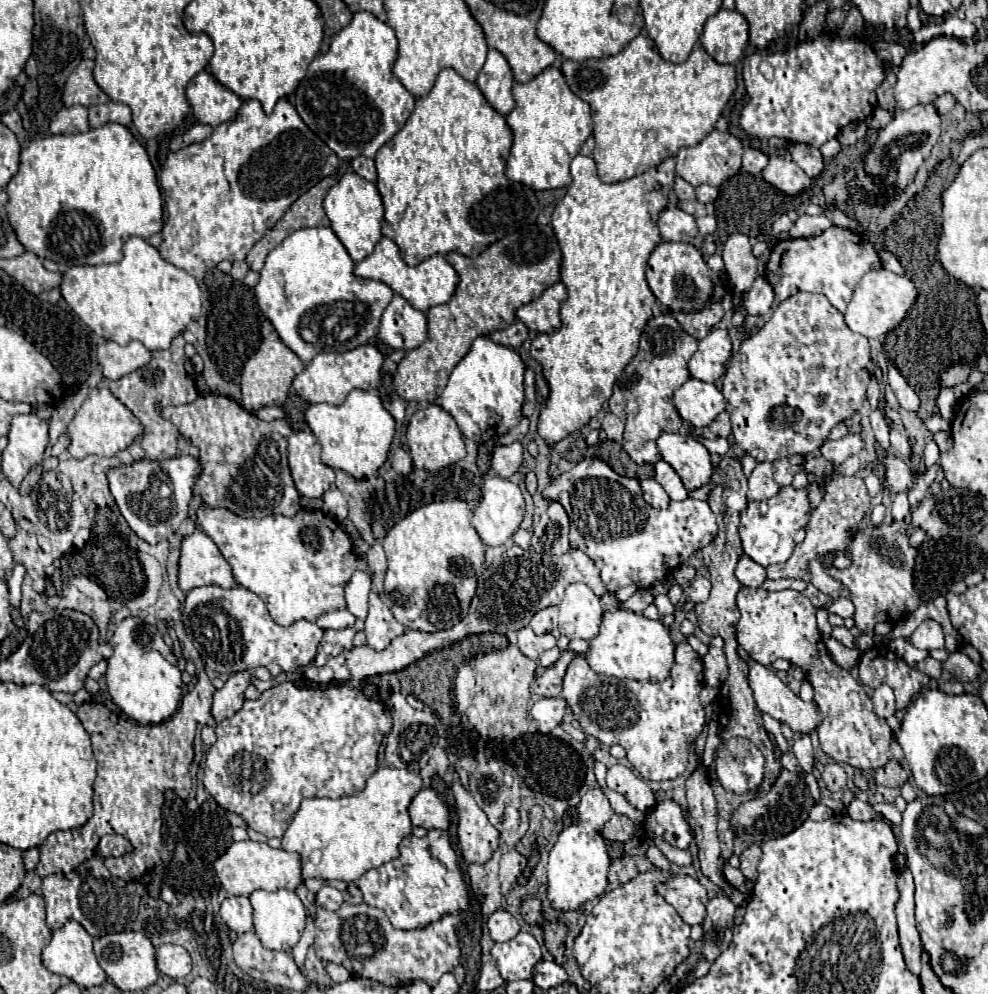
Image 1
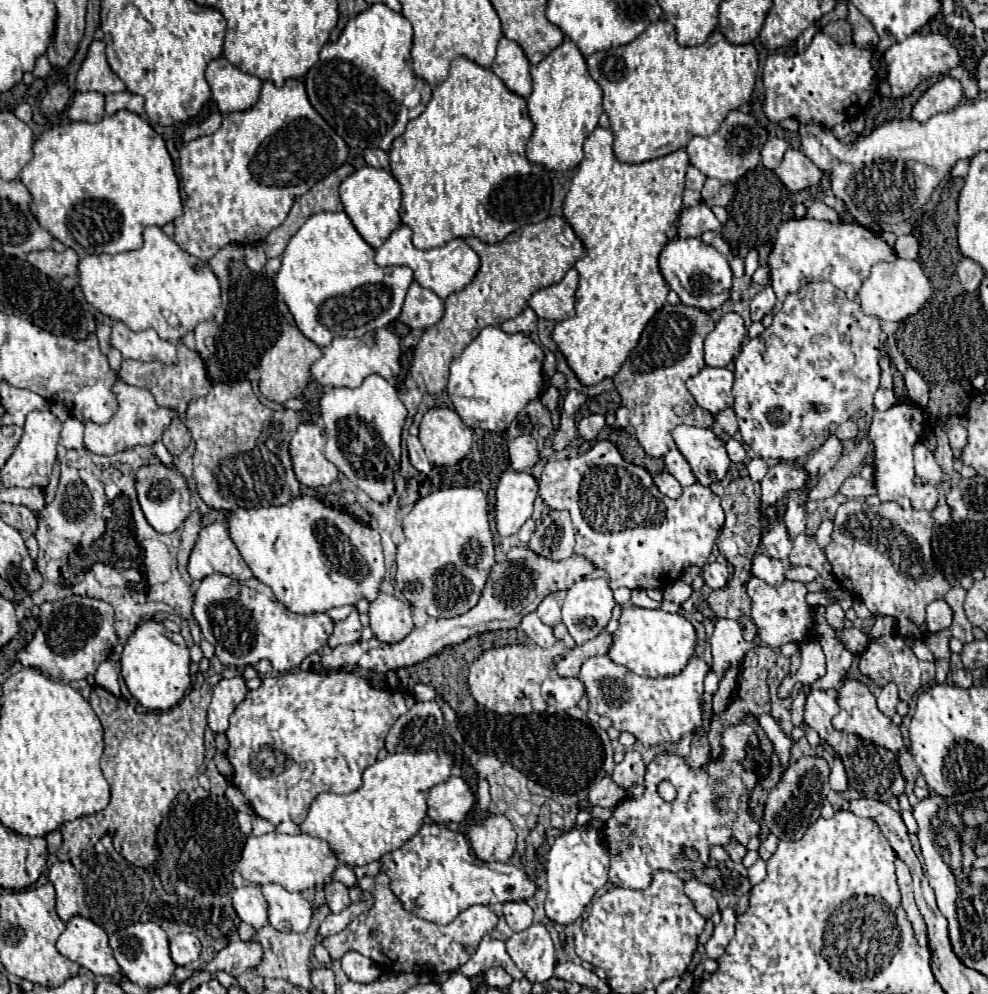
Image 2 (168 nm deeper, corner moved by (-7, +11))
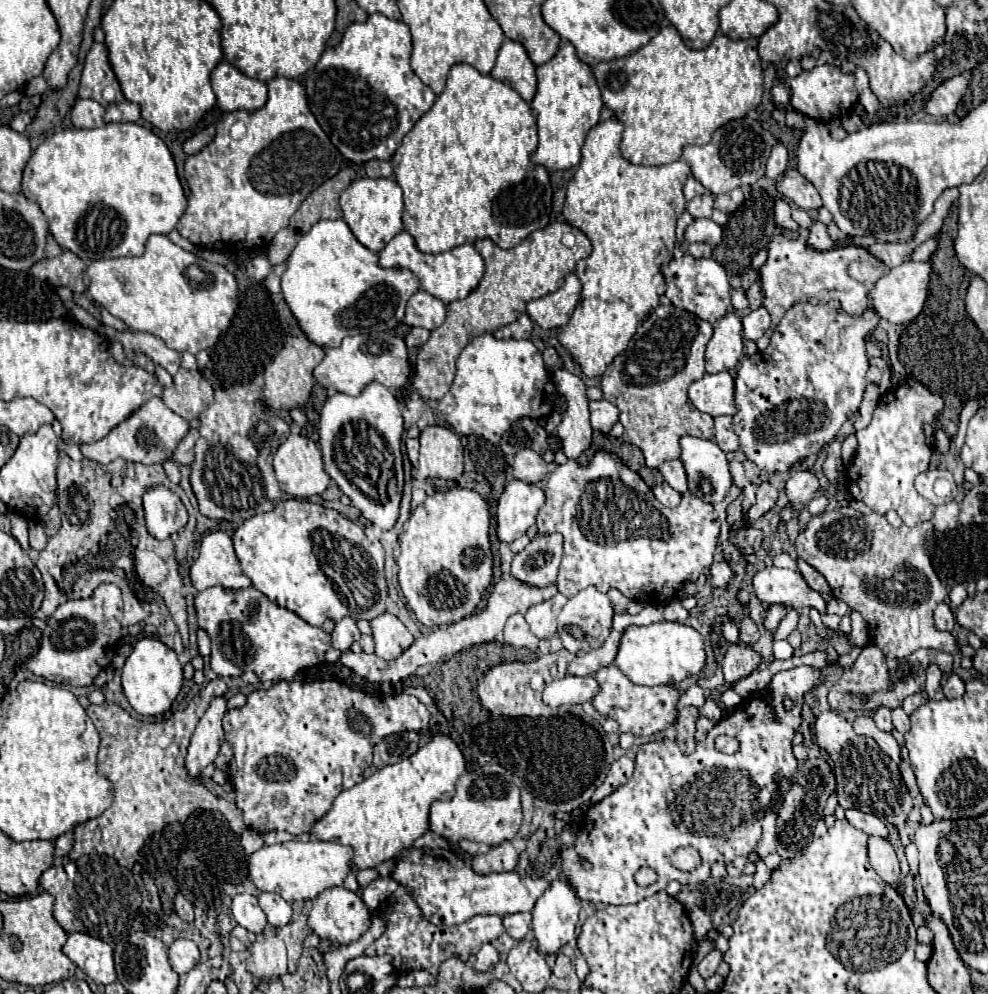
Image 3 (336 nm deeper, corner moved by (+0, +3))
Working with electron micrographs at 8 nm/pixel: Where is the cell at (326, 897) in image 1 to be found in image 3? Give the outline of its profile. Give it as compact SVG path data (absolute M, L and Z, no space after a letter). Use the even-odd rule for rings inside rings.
M335 886L335 888L323 890L313 900L313 908L309 912L307 926L313 930L313 934L319 936L319 940L327 940L327 942L337 944L337 946L347 946L369 930L371 918L369 918L369 910L365 906L363 898L357 892L351 892L343 886Z

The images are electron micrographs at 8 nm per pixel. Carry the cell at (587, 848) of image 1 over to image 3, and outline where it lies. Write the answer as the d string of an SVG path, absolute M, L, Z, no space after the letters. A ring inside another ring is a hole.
M565 880L551 882L551 888L533 908L533 934L537 950L545 956L557 954L575 936L579 898Z

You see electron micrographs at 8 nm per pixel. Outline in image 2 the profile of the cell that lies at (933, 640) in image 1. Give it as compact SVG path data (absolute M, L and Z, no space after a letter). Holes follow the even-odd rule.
M936 600L926 608L926 626L928 632L940 632L952 624L952 610L944 600Z

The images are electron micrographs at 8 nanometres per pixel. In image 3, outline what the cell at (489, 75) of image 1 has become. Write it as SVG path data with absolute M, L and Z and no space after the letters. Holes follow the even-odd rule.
M505 40L491 76L517 90L525 102L531 102L537 92L535 68L537 66L531 62L523 44L515 40Z

